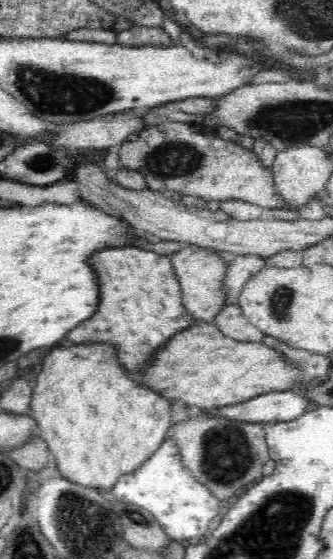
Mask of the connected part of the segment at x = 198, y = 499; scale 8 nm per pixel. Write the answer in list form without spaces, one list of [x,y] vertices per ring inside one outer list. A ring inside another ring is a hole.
[[[171,437],[131,472],[119,476],[109,491],[115,499],[147,508],[171,540],[184,543],[194,543],[209,535],[207,526],[217,516],[221,501],[183,463],[179,443]]]

